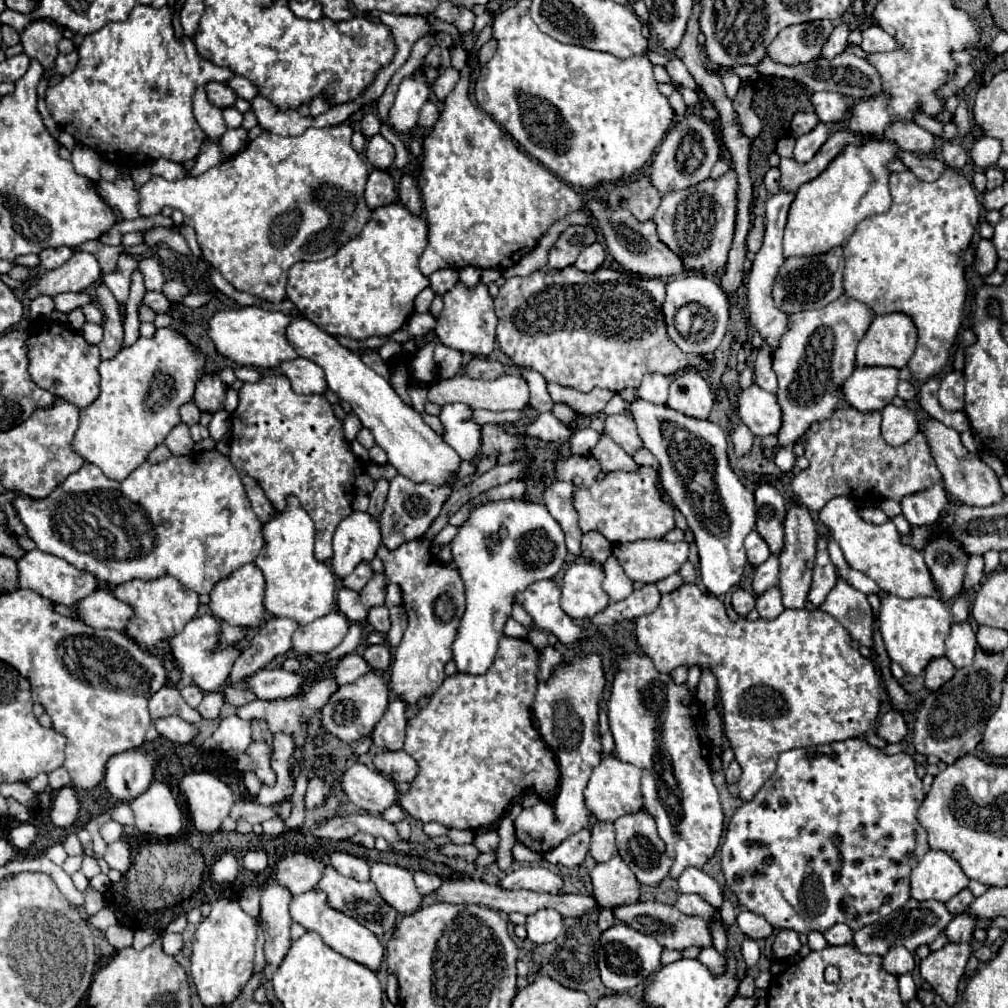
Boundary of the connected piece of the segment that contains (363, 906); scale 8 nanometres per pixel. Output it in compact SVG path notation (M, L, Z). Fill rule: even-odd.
M327 865L325 871L323 871L323 879L319 881L319 885L315 885L315 889L321 889L321 891L327 893L329 905L333 909L339 909L341 913L357 919L361 925L365 925L369 931L373 931L377 937L393 931L393 927L397 923L397 911L383 901L383 897L377 893L375 885L371 881L361 883L361 881L343 877L335 869L331 869L331 865Z

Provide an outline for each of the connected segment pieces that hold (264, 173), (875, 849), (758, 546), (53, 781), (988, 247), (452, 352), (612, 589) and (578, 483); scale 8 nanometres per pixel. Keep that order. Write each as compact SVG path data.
M347 123L323 129L309 127L297 137L261 131L261 135L249 141L241 153L225 159L207 173L177 181L153 175L139 189L139 195L143 197L143 215L157 215L165 205L183 211L185 225L195 229L203 259L213 269L217 269L235 289L279 303L285 299L287 269L295 261L321 261L331 257L341 245L361 233L371 215L363 197L369 165L351 147L351 133L353 129Z
M847 739L847 741L831 743L831 745L799 747L799 749L785 751L779 755L777 771L763 785L763 789L751 801L743 803L731 817L731 823L727 827L727 837L721 847L721 867L727 879L727 885L739 897L739 903L743 907L747 907L753 913L763 915L773 927L779 927L779 929L793 929L797 933L811 933L811 931L823 933L835 923L845 923L853 931L865 925L871 925L879 921L879 917L885 917L887 913L893 913L895 909L903 907L911 897L909 873L921 861L921 857L929 851L927 833L917 821L917 809L923 803L923 797L925 797L925 791L921 789L921 779L915 773L915 761L907 753L883 755L879 749L867 745L863 739Z
M751 531L751 533L747 535L747 539L745 539L745 549L747 549L747 559L749 559L751 565L761 565L761 563L771 555L767 543L759 537L757 531Z
M59 767L59 769L55 769L55 771L49 773L49 787L51 787L53 791L59 791L59 789L69 787L69 785L71 785L69 773L67 773L63 767Z
M981 239L981 243L977 243L977 253L975 253L975 269L979 271L981 277L987 277L995 271L997 267L997 253L995 253L995 247L991 241L987 239Z
M439 343L435 347L435 363L439 367L439 375L451 379L453 375L459 375L458 372L463 369L463 353Z
M609 557L603 563L603 571L605 571L603 589L611 597L611 601L623 601L625 597L629 597L633 593L633 581L623 573L623 569L615 561L615 557Z
M569 455L561 457L555 463L555 473L559 481L573 483L573 507L579 513L581 531L599 531L611 543L635 541L639 537L665 537L673 527L673 509L663 501L663 497L655 489L655 481L659 479L657 471L651 467L639 467L639 473L609 473L605 479L597 479L601 467L595 457Z

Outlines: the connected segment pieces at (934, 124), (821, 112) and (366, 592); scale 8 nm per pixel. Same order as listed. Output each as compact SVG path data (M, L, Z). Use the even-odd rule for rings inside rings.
M921 113L915 114L915 122L920 127L932 133L935 137L941 137L944 126L941 122L932 118L928 118Z
M823 91L823 93L815 93L811 97L811 103L815 107L815 113L817 117L823 121L823 123L839 123L843 121L849 111L851 111L851 105L847 101L847 97L839 95L839 93L829 93L829 91Z
M375 573L369 583L361 589L361 601L367 609L383 605L385 603L385 593L387 593L387 581L383 577L383 573Z

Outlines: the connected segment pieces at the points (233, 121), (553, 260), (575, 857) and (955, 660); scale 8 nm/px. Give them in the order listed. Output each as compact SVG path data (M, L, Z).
M225 107L223 109L223 119L227 123L227 127L239 127L243 121L243 115L237 107Z
M571 225L567 227L553 249L549 251L549 267L563 269L577 261L579 253L585 245L591 245L597 241L597 231L591 225Z
M581 829L579 833L571 835L569 839L565 839L563 843L559 843L557 847L553 847L551 851L543 853L543 857L549 863L555 863L555 865L577 867L577 865L583 863L585 855L589 851L589 841L591 841L589 829Z
M967 621L963 623L951 623L949 627L949 635L945 639L945 655L951 659L951 663L955 667L963 667L963 665L971 665L973 655L975 655L975 633L971 629L971 625Z

